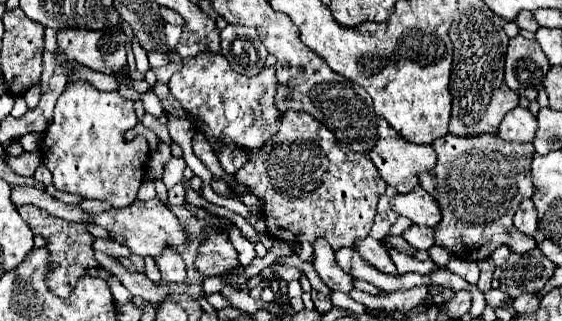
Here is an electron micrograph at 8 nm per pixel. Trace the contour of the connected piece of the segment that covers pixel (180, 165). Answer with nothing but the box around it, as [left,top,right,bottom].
[162,158,186,188]

